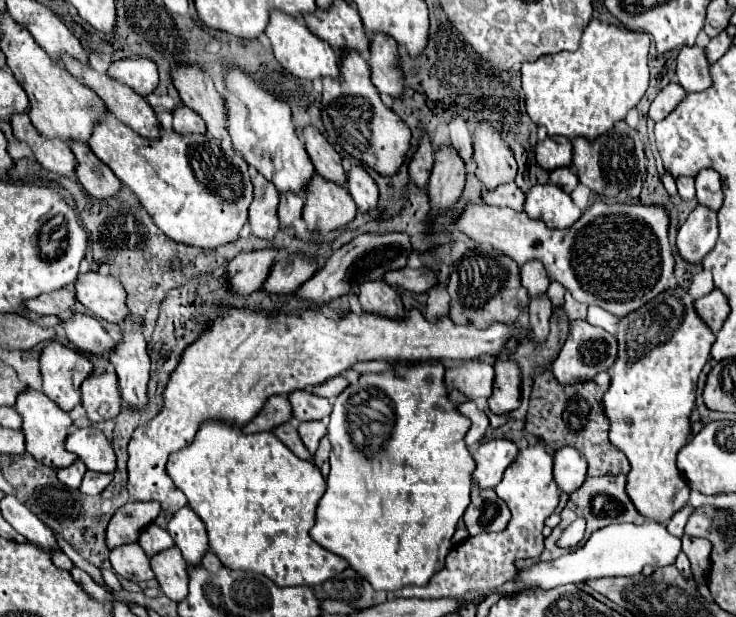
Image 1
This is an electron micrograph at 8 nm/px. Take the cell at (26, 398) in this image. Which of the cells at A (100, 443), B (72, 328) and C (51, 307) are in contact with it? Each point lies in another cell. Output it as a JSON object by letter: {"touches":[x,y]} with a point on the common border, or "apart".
{"A":{"touches":[67,449]},"B":"apart","C":"apart"}

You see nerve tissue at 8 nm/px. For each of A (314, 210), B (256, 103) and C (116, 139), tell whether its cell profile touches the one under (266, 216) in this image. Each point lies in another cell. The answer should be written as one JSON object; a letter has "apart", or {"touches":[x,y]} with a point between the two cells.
{"A":"apart","B":{"touches":[268,180]},"C":{"touches":[252,195]}}

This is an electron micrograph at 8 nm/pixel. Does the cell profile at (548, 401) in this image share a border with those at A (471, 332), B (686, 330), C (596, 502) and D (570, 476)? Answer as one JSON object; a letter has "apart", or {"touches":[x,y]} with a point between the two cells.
{"A":"apart","B":{"touches":[608,427]},"C":{"touches":[607,475]},"D":{"touches":[577,450]}}

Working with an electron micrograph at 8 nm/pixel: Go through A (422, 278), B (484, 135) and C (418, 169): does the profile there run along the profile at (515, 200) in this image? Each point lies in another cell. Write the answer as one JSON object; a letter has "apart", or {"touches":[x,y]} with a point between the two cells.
{"A":"apart","B":{"touches":[498,186]},"C":"apart"}

